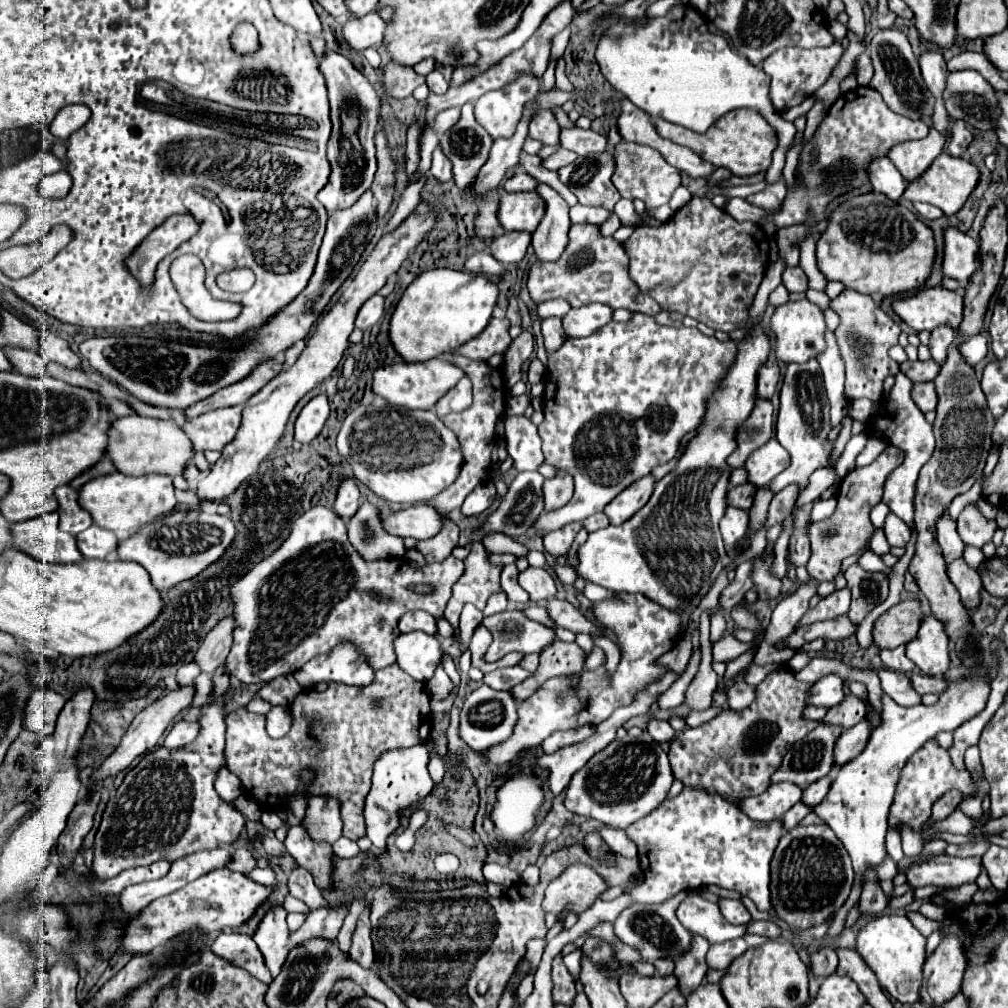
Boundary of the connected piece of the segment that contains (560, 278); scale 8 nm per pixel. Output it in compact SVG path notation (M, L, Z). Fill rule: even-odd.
M579 223L579 225L571 225L569 245L565 247L565 253L555 263L545 263L537 259L529 267L527 289L535 303L561 297L569 301L571 307L605 303L613 309L625 307L629 311L645 313L651 317L661 313L661 307L657 305L657 301L653 301L649 295L641 293L637 285L633 285L627 269L629 269L629 255L625 253L623 243L619 243L613 237L603 237L597 225Z

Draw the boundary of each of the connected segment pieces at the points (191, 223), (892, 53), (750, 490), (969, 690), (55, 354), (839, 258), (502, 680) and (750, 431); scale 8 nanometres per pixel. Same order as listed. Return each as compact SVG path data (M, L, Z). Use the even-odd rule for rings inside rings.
M185 215L169 217L161 227L157 227L127 259L129 271L143 283L149 285L153 281L153 273L157 263L171 251L175 251L183 241L197 233L197 221Z
M897 29L877 31L873 35L873 39L869 41L869 53L871 53L873 69L875 69L873 79L871 79L871 87L881 93L881 97L889 105L889 109L893 109L895 113L905 115L909 119L931 117L935 99L929 93L929 89L921 77L917 57L913 55L913 49L911 49L905 33L897 31Z
M749 483L731 487L729 493L727 493L727 505L741 507L741 509L751 509L753 499L755 499L755 491L757 491L757 489L755 489L753 485L749 485Z
M983 675L951 683L947 691L939 695L939 701L931 707L901 707L891 697L883 697L881 725L871 731L865 751L837 771L837 777L833 779L829 793L819 805L813 807L813 813L821 817L845 845L853 859L853 869L857 873L863 875L867 865L879 867L879 863L885 857L889 807L893 803L895 787L899 781L899 773L905 767L905 761L937 733L955 731L959 725L981 713L987 705L987 697L989 681Z
M43 329L39 333L39 345L41 345L41 353L51 359L51 361L57 361L65 367L79 367L79 357L69 349L69 343L61 337L55 337L51 331Z
M881 193L859 195L839 205L829 217L827 231L817 241L817 263L821 273L829 281L841 281L847 289L867 295L881 293L883 297L889 297L899 293L911 293L923 287L933 271L935 257L937 257L937 247L935 247L933 231L913 211L909 211L897 201L891 201L889 197L883 197Z
M515 665L515 667L507 667L507 669L499 669L495 673L489 673L483 677L483 683L497 689L497 691L509 691L511 687L515 687L517 683L525 681L527 677L531 677L533 673L525 671L523 667Z
M755 397L755 407L745 425L737 429L737 449L729 455L729 467L743 467L745 459L759 447L763 447L775 431L773 423L773 405L771 401L761 401Z

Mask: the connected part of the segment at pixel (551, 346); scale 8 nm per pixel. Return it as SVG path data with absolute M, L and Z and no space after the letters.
M559 317L543 319L543 321L541 321L541 333L543 333L543 339L545 339L545 349L547 349L547 353L557 351L557 349L563 345L563 341L565 341L565 333L563 333L561 319L559 319Z

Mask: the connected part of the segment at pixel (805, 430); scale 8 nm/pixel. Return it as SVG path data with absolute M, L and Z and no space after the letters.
M817 359L801 365L797 363L787 365L783 387L781 387L781 407L777 415L777 439L791 455L791 463L771 481L769 489L773 493L781 491L789 483L799 483L801 489L805 489L805 485L809 483L809 475L815 469L827 465L827 457L831 451L831 443L827 439L829 431L831 431L829 401L827 401L827 391L823 385L823 375Z

